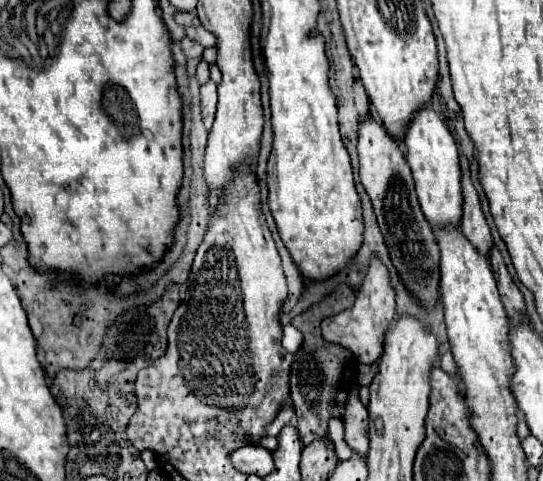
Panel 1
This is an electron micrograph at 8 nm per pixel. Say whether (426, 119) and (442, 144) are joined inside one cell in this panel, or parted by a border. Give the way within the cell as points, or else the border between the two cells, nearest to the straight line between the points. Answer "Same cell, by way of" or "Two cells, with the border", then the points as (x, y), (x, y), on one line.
Same cell, by way of (427, 128), (434, 142), (441, 149)

